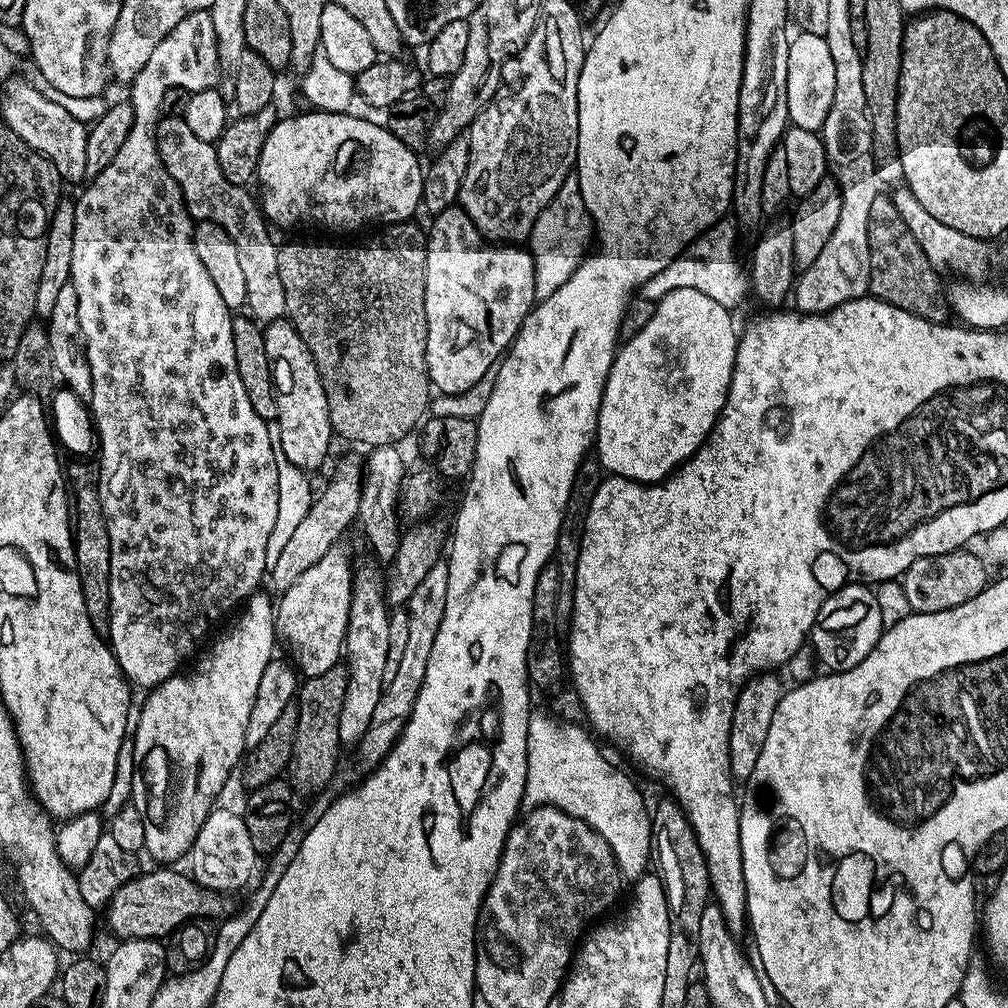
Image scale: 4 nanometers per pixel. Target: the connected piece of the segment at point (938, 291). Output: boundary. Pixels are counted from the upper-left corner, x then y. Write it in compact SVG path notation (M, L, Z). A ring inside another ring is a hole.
M878 194L870 206L868 219L868 292L877 300L890 306L898 306L911 316L921 316L923 320L945 319L946 304L942 299L942 284L936 278L937 269L928 261L922 246L914 242L910 226L902 218L898 206L894 206L891 195Z

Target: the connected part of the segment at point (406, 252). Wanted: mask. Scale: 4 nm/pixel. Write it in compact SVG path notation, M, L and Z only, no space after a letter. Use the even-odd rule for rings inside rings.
M401 222L387 225L377 240L369 244L290 244L284 242L276 249L278 254L278 278L282 278L282 290L286 290L286 316L298 330L302 342L310 350L326 390L326 406L330 410L330 422L333 433L344 440L356 440L364 446L367 440L391 440L399 445L425 419L430 408L430 381L426 366L426 258L428 257L428 237L425 229L420 229L416 222Z

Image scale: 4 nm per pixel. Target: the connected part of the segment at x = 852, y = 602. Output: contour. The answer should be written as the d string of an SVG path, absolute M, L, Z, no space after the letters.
M849 582L828 596L818 610L816 621L812 624L810 643L816 649L817 661L823 667L824 664L828 667L825 669L845 672L858 666L858 662L862 662L862 658L874 650L884 629L875 591L863 583Z

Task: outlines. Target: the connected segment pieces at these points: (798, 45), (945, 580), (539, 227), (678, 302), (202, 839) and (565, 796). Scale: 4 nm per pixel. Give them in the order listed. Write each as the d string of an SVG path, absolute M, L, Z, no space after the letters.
M797 31L791 37L786 58L786 106L791 127L820 132L826 122L830 102L834 102L834 58L830 58L830 46L824 36Z
M957 550L918 558L904 571L899 583L912 612L941 612L977 596L989 583L988 574L989 569L973 554Z
M570 178L558 190L551 202L538 214L532 227L530 251L534 258L534 290L537 301L550 298L574 274L579 266L582 253L576 249L576 240L584 240L593 231L594 225L588 218L588 211L580 197L580 187L574 178Z
M670 290L661 300L656 301L654 318L634 334L634 338L623 341L619 345L616 357L612 363L612 369L608 375L608 381L602 394L600 413L598 414L598 426L596 427L596 439L594 452L600 461L601 469L613 476L621 476L627 480L633 480L639 484L659 484L668 479L684 461L690 459L699 448L703 448L708 435L711 434L716 420L724 409L724 403L728 397L728 387L732 381L732 371L736 365L736 345L738 343L738 331L732 321L733 313L726 306L720 306L714 298L710 298L708 292L702 290Z
M213 807L194 838L190 853L190 875L212 892L233 894L251 878L258 853L254 850L254 842L250 842L250 830L246 830L243 815L239 811L231 812L228 808L220 807Z
M533 711L526 730L526 782L540 790L546 784L558 788L557 809L586 821L611 846L621 877L635 882L649 871L648 855L654 852L650 812L644 809L644 800L631 778L619 772L585 732L576 724L563 724L544 712Z

